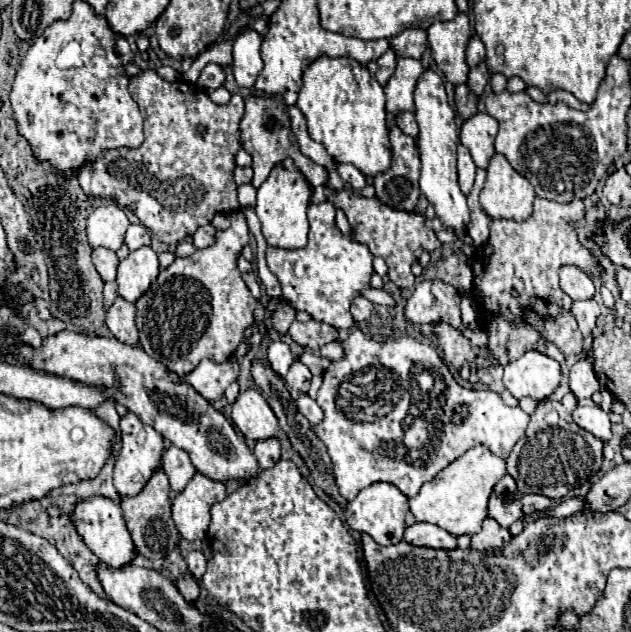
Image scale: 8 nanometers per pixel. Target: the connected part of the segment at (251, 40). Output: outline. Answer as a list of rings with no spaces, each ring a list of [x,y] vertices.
[[[254,30],[236,38],[232,72],[234,72],[234,78],[236,78],[238,86],[244,86],[244,88],[254,86],[256,76],[262,70],[260,44],[262,44],[262,38]]]

